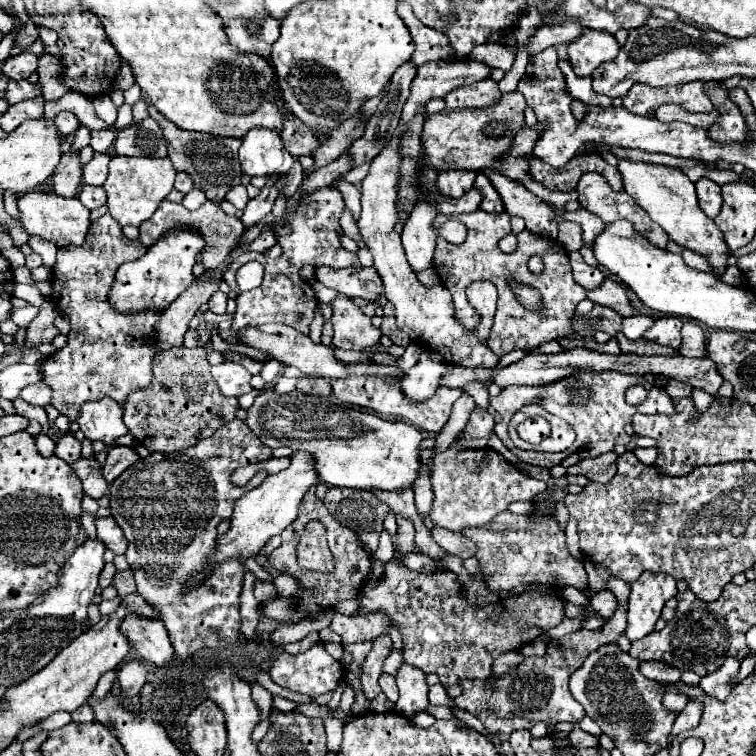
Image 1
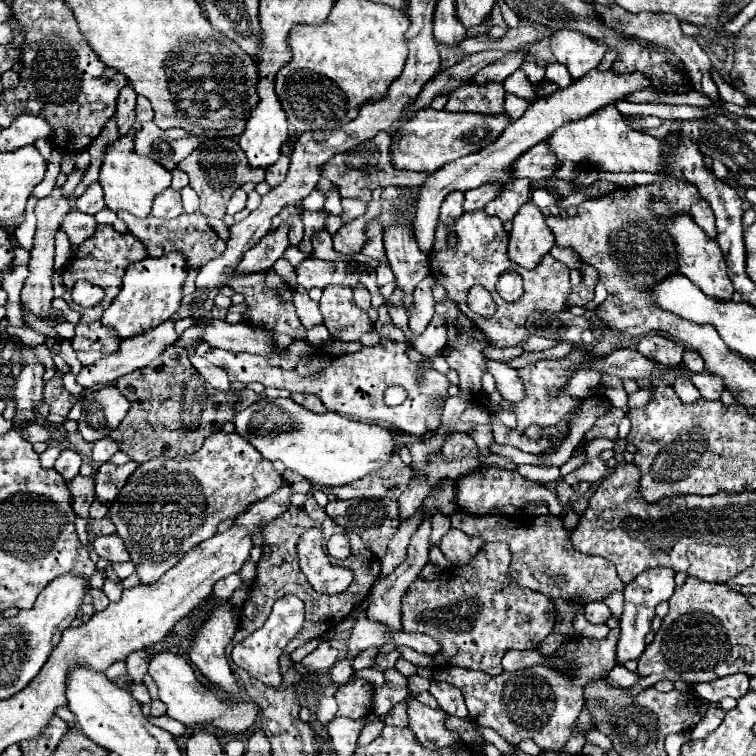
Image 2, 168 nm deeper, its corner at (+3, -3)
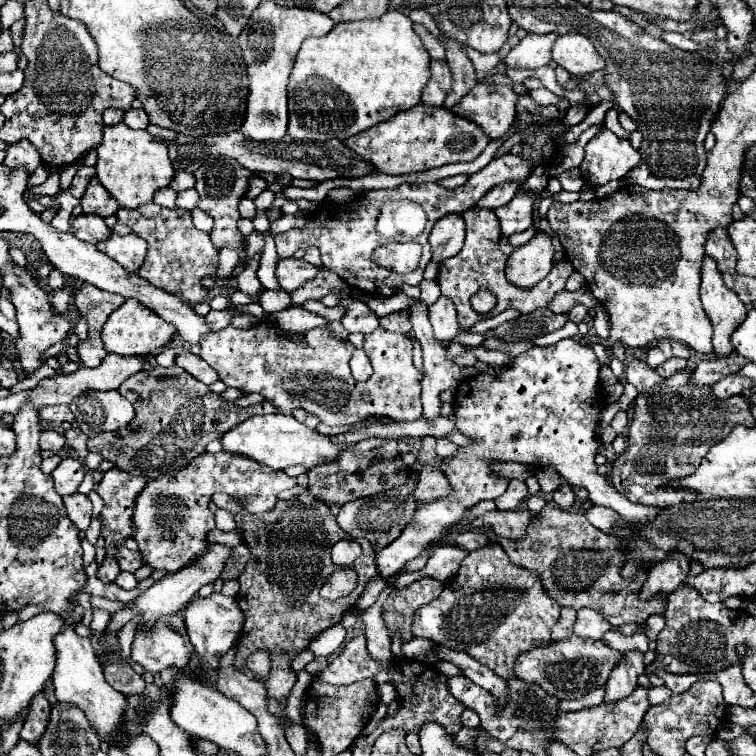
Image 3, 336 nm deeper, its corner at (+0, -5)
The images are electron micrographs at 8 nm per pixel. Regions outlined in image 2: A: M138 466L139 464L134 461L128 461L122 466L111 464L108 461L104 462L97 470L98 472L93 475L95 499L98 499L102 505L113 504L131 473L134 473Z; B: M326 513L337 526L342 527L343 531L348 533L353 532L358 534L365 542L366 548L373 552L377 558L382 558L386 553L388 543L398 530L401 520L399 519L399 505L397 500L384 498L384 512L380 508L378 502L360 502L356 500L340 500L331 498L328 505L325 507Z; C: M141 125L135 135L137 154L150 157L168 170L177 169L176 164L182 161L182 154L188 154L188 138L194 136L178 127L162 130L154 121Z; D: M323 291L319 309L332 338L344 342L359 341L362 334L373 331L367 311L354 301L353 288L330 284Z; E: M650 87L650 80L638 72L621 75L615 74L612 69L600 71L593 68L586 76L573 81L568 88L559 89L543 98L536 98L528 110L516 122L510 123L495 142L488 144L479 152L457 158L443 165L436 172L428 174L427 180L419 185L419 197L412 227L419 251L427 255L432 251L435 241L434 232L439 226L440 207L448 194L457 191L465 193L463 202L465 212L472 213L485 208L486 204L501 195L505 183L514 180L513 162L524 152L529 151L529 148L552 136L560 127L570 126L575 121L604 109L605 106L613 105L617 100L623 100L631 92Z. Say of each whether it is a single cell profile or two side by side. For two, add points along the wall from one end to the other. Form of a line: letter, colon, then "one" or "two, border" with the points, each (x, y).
A: one
B: one
C: one
D: one
E: two, border (504, 183), (487, 182), (464, 192)

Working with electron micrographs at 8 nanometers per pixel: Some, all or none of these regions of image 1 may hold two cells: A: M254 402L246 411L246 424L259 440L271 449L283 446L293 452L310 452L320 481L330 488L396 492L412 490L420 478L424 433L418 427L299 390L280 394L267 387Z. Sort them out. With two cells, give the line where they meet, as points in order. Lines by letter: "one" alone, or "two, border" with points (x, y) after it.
A: one

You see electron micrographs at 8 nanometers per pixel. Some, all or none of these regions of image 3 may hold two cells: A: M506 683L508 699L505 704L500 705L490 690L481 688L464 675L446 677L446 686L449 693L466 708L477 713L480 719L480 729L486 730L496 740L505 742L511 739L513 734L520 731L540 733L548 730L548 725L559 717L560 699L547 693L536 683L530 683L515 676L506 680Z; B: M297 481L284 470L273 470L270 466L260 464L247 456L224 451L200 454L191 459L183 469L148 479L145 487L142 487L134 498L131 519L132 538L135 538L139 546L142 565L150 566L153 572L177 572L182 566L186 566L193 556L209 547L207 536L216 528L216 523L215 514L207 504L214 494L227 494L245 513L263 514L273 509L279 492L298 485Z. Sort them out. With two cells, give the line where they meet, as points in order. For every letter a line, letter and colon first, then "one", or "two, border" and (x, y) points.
A: one
B: one

